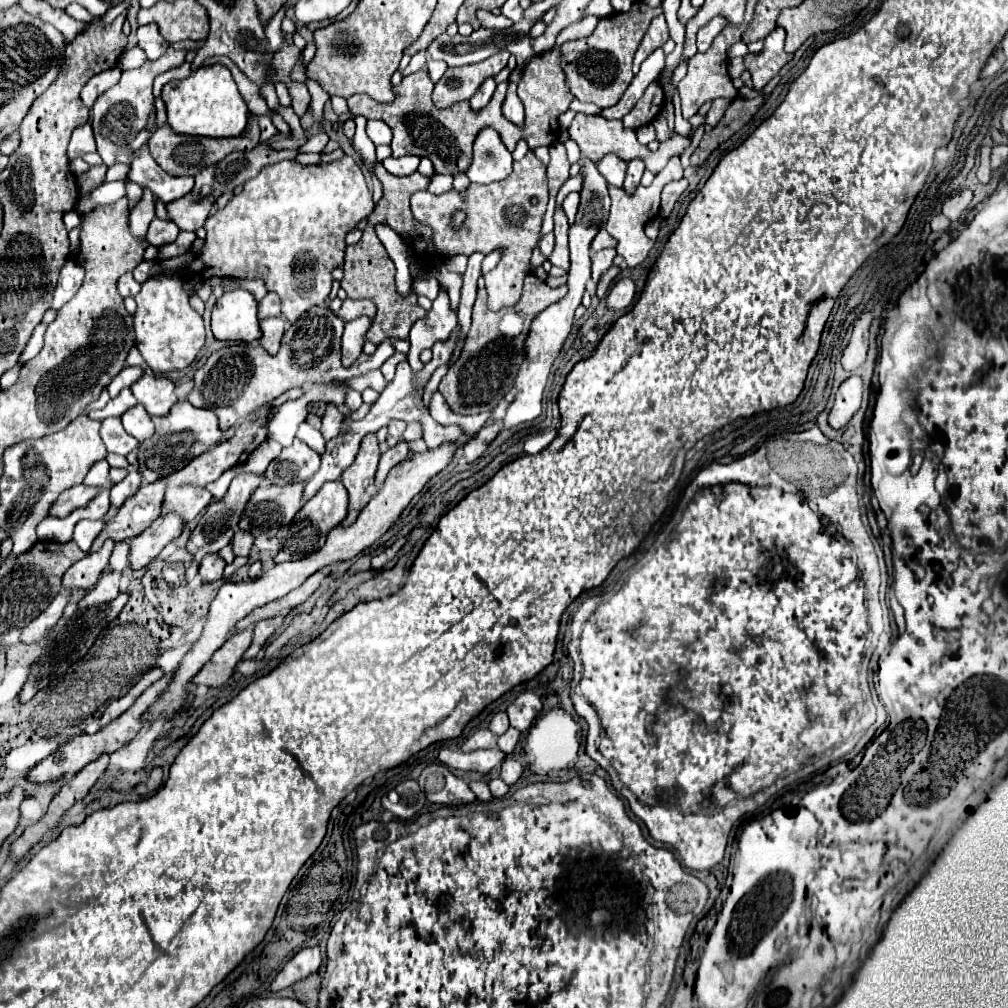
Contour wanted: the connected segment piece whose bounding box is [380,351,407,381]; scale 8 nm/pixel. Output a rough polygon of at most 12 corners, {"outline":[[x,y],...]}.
{"outline":[[396,351],[380,367],[388,381],[393,380],[397,364],[407,355]]}

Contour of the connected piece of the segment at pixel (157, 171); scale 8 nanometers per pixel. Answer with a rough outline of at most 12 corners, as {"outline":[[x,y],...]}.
{"outline":[[138,150],[128,178],[164,204],[194,186],[192,176],[166,174]]}

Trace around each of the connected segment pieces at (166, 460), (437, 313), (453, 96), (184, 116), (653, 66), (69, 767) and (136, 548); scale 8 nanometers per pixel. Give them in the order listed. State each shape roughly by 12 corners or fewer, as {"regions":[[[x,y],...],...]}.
{"regions":[[[176,402],[152,418],[138,464],[150,484],[220,444],[212,410]],[[440,289],[428,316],[410,330],[408,363],[419,372],[424,348],[446,340],[456,324]],[[502,50],[484,62],[448,68],[434,86],[434,104],[470,100],[484,78],[506,66]],[[202,66],[162,88],[178,134],[228,138],[248,124],[232,72]],[[662,48],[654,50],[640,66],[632,84],[604,118],[622,120],[658,80],[666,64]],[[164,674],[128,712],[94,734],[82,732],[28,770],[30,784],[76,774],[102,752],[128,744],[140,716],[170,682]],[[180,514],[156,518],[130,542],[130,566],[144,568],[184,530]]]}

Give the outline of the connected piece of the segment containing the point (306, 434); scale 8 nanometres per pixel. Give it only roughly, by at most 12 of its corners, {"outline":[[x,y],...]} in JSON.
{"outline":[[302,422],[296,434],[316,452],[324,452],[326,440],[320,430]]}

